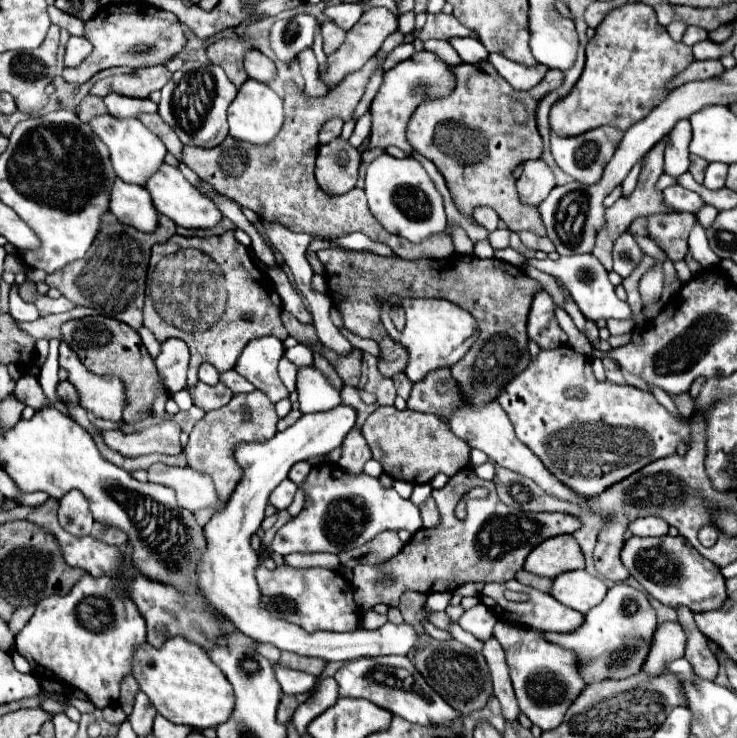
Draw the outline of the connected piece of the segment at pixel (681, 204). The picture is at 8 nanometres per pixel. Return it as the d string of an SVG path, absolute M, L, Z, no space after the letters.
M679 184L669 186L663 190L663 200L669 208L673 208L675 212L689 212L689 214L697 214L703 208L703 198Z

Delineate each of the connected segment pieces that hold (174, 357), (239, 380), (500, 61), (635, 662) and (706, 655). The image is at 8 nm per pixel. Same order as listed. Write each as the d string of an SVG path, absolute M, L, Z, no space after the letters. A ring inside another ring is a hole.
M171 338L161 344L161 354L155 358L155 364L169 394L185 388L189 356L191 354L187 350L187 344L183 344L183 340L179 338Z
M227 370L227 372L223 372L221 374L221 382L231 390L231 392L251 392L251 390L255 390L255 386L253 384L249 384L243 376L239 376L235 370Z
M489 54L487 58L495 68L497 72L515 88L515 90L531 90L535 84L539 84L539 80L543 80L545 72L549 70L547 66L543 64L537 64L537 66L523 66L523 64L517 64L517 62L511 62L507 60L503 54Z
M617 582L609 588L603 602L585 614L585 622L581 628L569 634L555 634L555 632L543 632L543 634L547 640L577 652L581 666L579 672L585 678L585 682L591 684L601 682L605 678L619 680L637 674L649 652L655 628L657 618L653 606L647 600L647 594L623 582Z
M677 608L677 614L679 614L679 624L687 634L687 650L685 650L687 662L693 664L695 674L699 678L713 680L717 676L719 662L715 660L715 654L711 652L711 648L707 648L707 638L695 626L693 612L689 608Z

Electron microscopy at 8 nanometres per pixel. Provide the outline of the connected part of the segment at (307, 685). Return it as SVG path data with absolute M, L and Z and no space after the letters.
M275 668L275 678L281 684L285 694L303 694L309 692L317 678L307 674L307 672L297 672L297 670L287 670L287 668Z

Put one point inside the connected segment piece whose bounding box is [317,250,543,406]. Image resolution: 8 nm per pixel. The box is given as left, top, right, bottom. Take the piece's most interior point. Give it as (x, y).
(499, 295)

